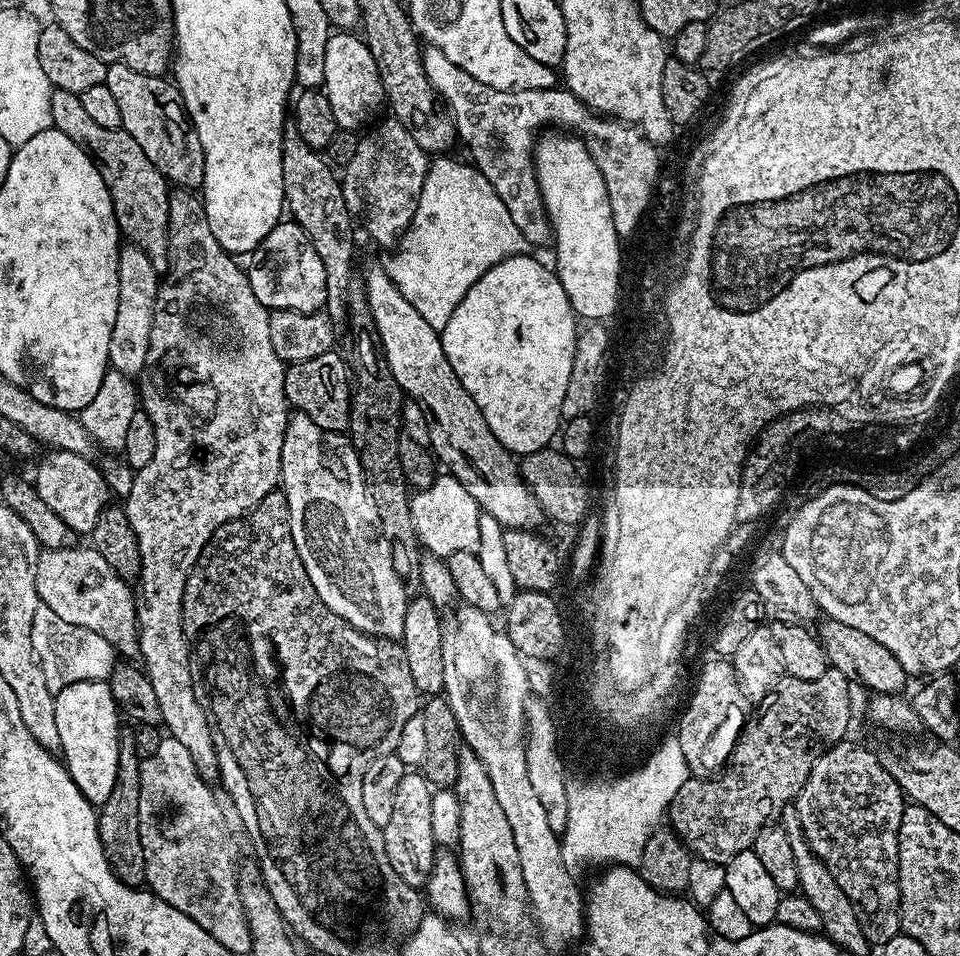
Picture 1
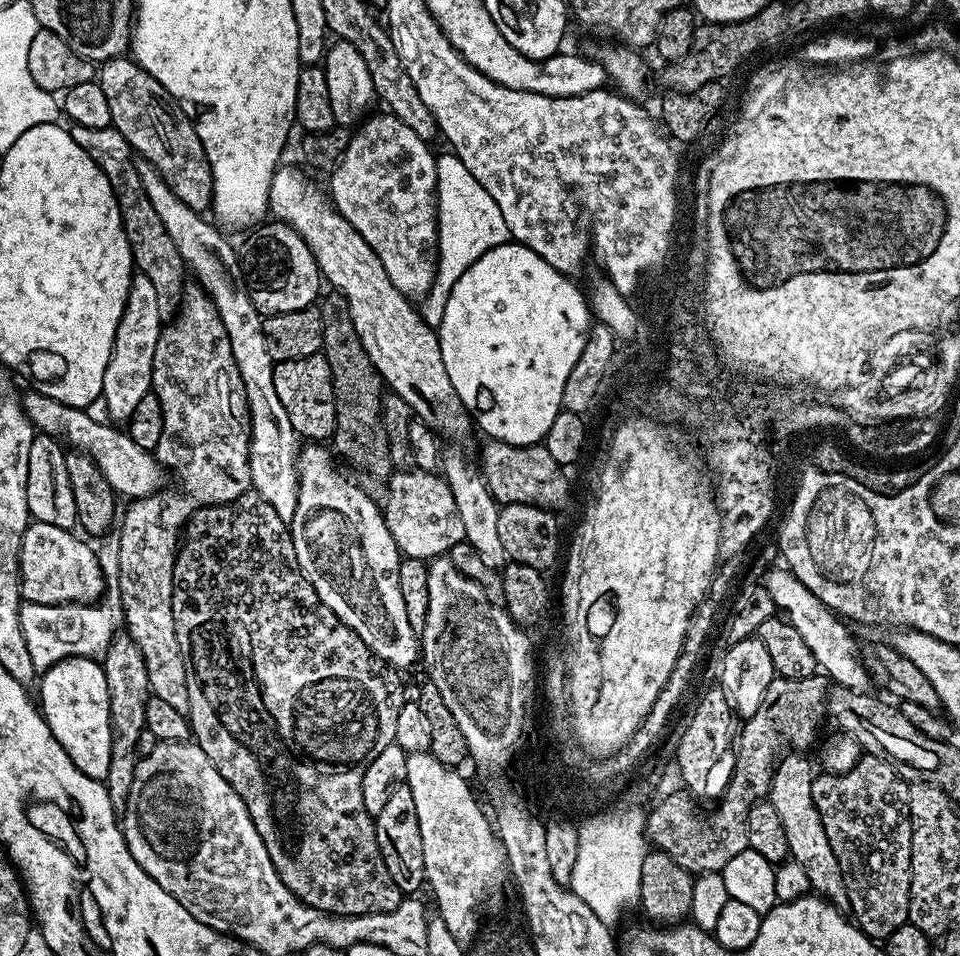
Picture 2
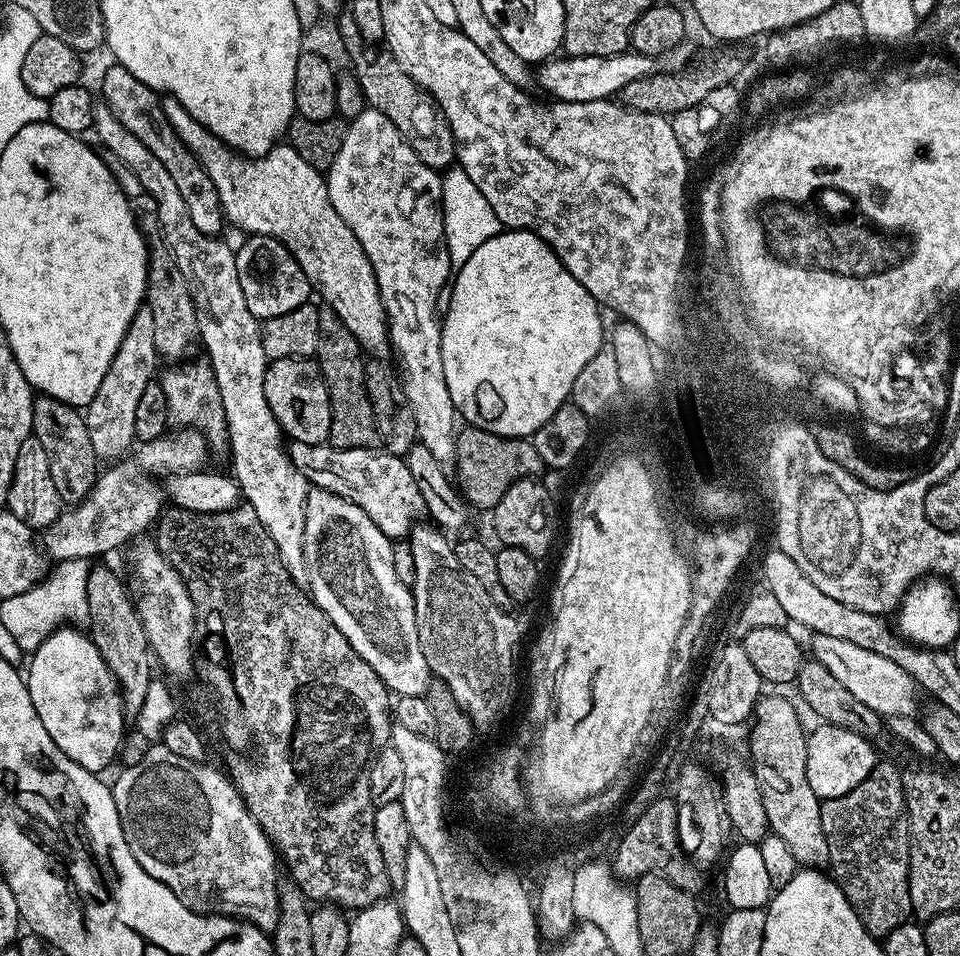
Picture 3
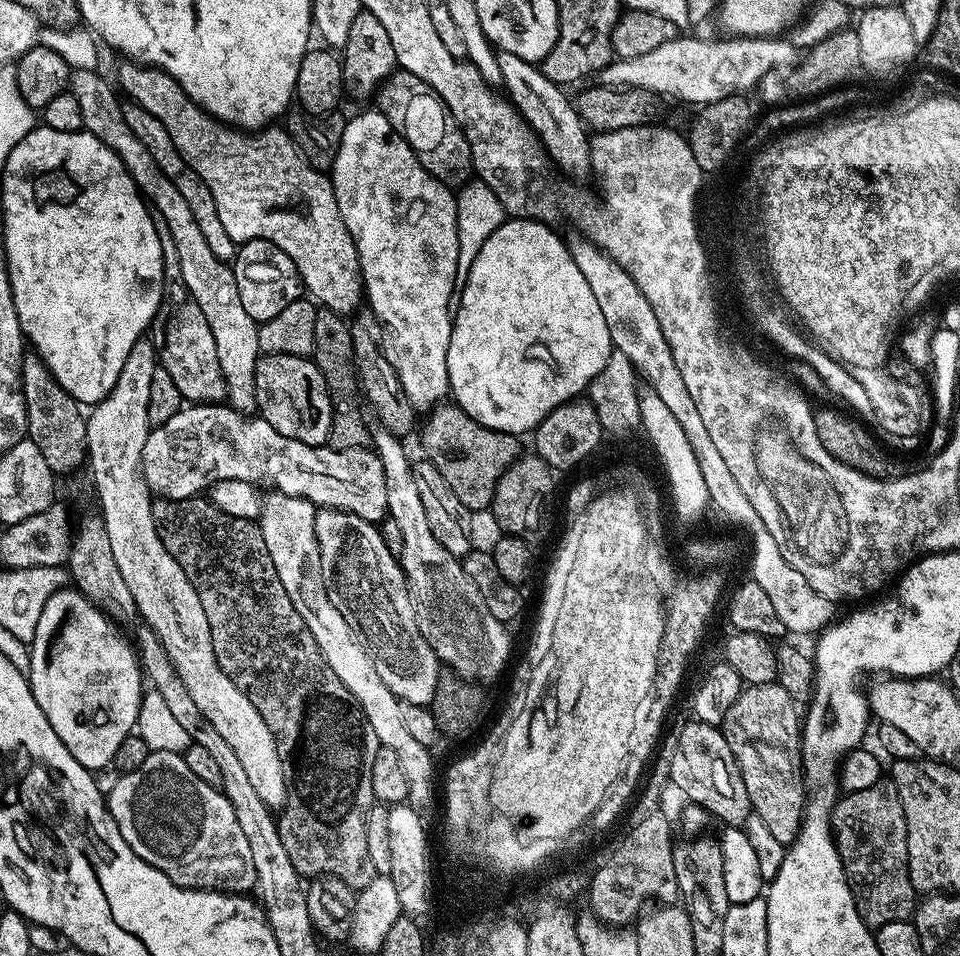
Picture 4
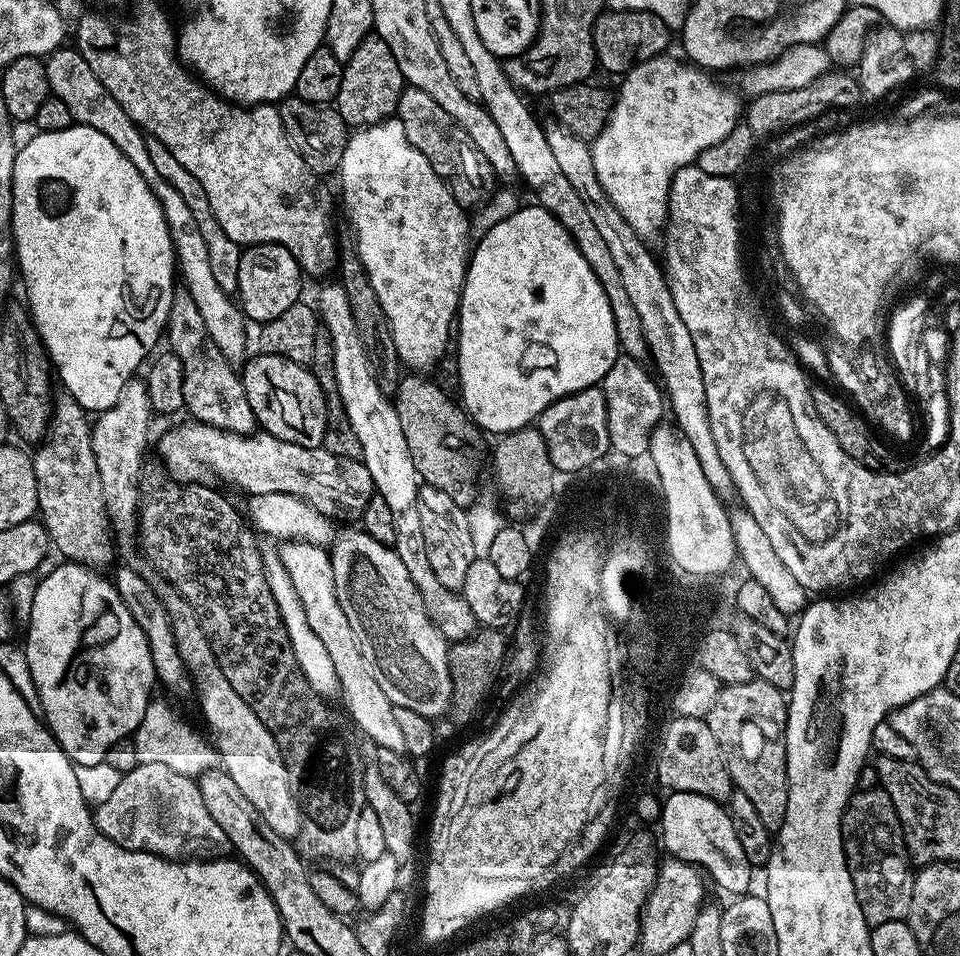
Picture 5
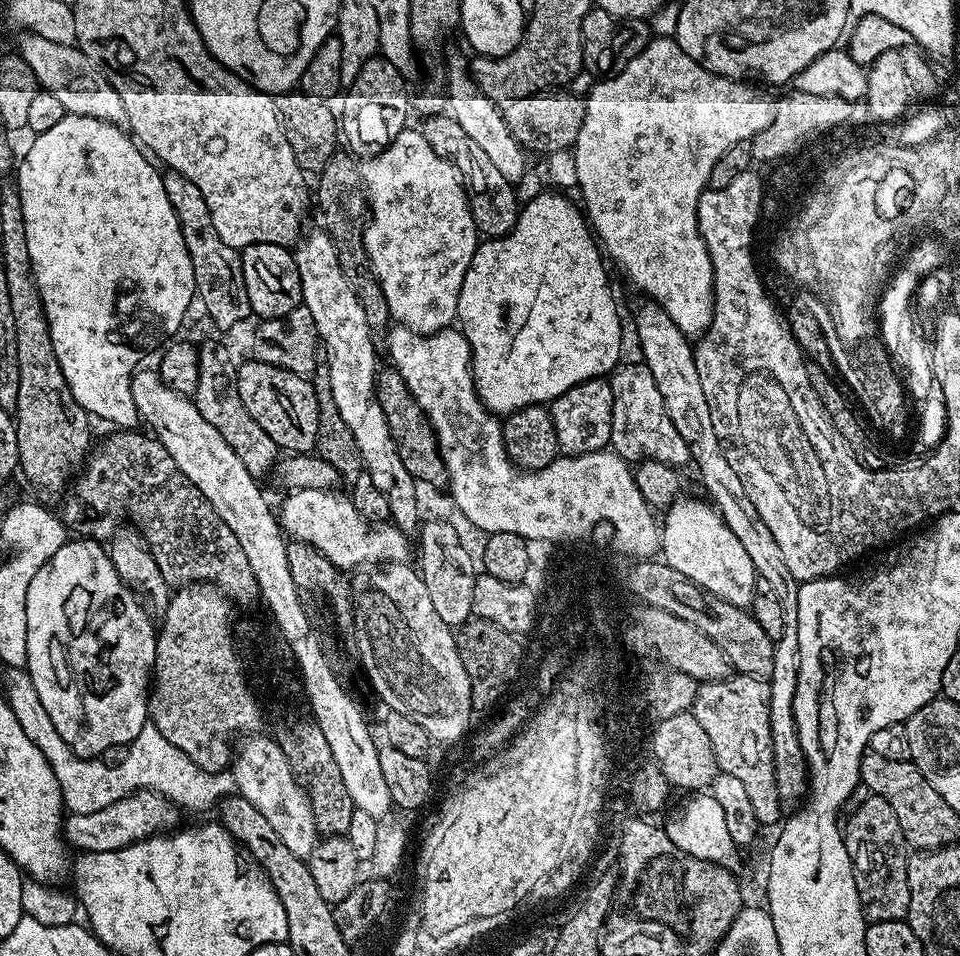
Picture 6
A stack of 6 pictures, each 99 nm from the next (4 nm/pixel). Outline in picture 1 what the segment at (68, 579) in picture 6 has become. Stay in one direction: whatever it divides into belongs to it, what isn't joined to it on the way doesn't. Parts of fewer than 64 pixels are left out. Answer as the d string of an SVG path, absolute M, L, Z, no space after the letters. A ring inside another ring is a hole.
M83 680L55 693L63 763L72 775L72 781L80 787L82 794L93 806L102 805L106 798L110 798L118 774L122 716L111 696L111 690L111 683Z

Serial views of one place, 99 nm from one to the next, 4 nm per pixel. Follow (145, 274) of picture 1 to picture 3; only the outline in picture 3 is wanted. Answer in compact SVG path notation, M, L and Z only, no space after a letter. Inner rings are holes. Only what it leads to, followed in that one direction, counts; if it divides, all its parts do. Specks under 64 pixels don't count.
M141 306L122 338L122 346L118 346L118 354L114 354L114 362L110 362L110 370L106 370L106 378L102 378L102 386L98 386L98 394L94 394L86 409L90 441L101 461L119 461L116 459L134 444L134 414L142 399L142 390L146 390L146 386L153 383L157 375L156 363L158 357L154 346L154 314L147 306Z

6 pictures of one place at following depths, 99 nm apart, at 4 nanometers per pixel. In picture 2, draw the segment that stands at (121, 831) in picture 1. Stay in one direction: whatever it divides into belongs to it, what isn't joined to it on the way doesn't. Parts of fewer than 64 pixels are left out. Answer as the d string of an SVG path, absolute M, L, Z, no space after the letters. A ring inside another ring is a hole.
M127 634L113 636L110 646L102 657L102 667L106 674L106 690L110 694L110 730L112 745L110 746L110 770L106 787L113 808L125 807L125 800L130 794L131 782L134 780L138 758L136 746L138 734L145 729L146 706L150 697L146 662L142 658L142 650Z

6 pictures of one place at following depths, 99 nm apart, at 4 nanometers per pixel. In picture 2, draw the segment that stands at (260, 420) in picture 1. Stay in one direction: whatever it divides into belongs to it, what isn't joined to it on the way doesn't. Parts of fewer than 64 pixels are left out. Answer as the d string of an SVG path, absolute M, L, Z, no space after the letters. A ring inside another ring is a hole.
M163 495L144 496L140 500L129 503L128 513L120 524L120 549L116 552L116 584L120 597L120 609L124 611L124 624L127 635L142 650L142 658L146 662L146 674L151 695L157 696L183 713L188 711L188 681L190 669L184 663L184 655L180 653L178 634L174 630L174 610L172 609L172 591L174 590L174 566L178 551L178 537L186 516L180 513L176 504L163 500Z

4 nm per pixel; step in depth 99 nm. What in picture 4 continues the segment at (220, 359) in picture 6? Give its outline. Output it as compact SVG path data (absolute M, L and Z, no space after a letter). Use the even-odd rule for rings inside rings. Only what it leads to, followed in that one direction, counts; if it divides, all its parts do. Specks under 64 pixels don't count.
M179 282L164 285L164 297L156 319L150 325L152 347L156 349L159 367L174 378L181 397L192 404L219 404L227 401L228 387L222 378L222 368L218 366L218 350L214 346L214 334L210 334L210 322L198 310L198 302Z

